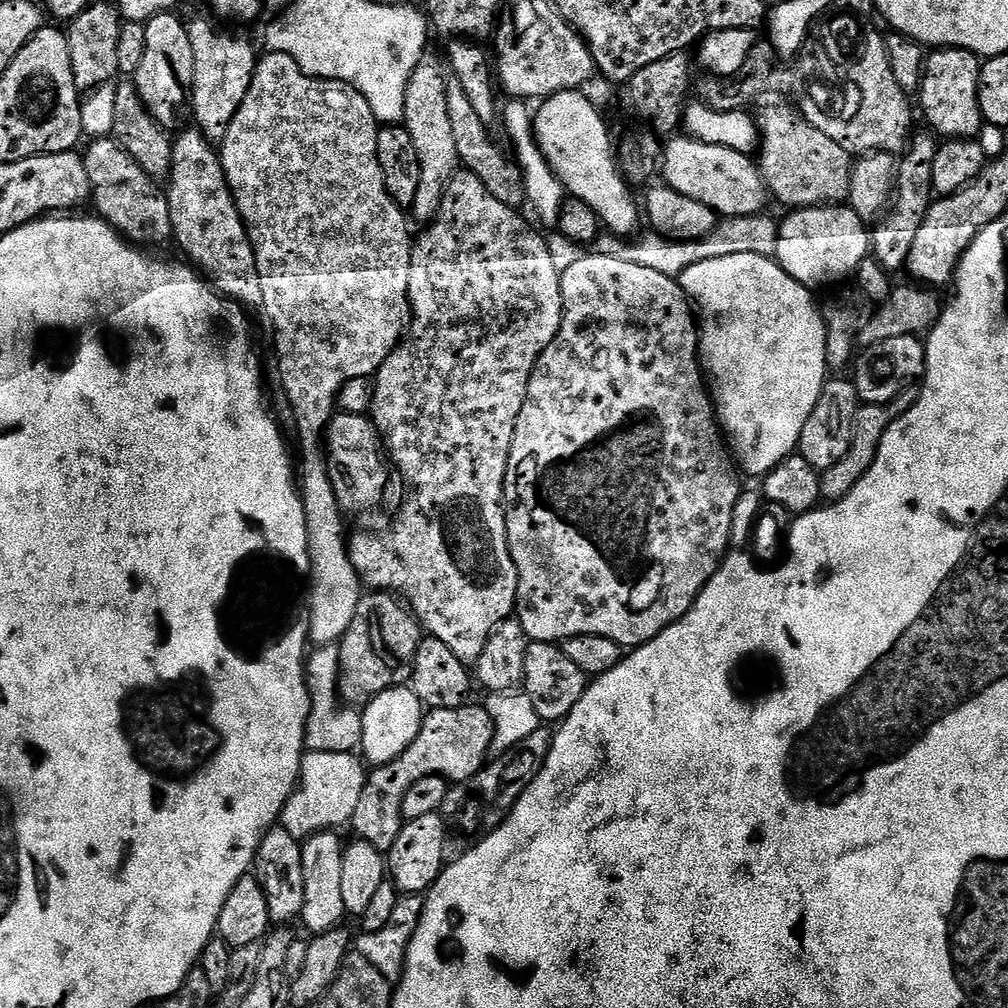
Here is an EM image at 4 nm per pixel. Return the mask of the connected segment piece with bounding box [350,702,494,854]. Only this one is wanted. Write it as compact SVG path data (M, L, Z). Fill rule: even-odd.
M473 702L463 708L434 708L423 717L417 737L402 754L392 761L377 764L368 772L362 786L362 799L354 810L350 828L359 839L370 842L382 853L388 853L398 842L398 834L405 823L402 802L406 802L406 790L421 778L443 776L449 782L455 780L475 781L476 776L489 763L494 738L494 722L487 707L480 708Z

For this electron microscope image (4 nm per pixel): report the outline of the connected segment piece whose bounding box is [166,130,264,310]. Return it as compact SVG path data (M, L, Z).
M199 130L191 131L181 131L181 136L173 139L172 170L166 177L175 247L180 247L189 256L185 257L206 273L217 292L235 300L245 309L259 309L264 302L262 278L256 269L252 240L232 197L220 153L213 141L207 140Z

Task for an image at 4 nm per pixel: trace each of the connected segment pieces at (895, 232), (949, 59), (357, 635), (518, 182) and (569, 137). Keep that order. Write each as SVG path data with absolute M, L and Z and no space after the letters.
M917 131L913 135L903 153L904 161L902 159L899 161L894 181L894 203L890 210L883 213L882 219L875 225L877 228L873 227L870 232L871 255L889 274L896 274L899 268L903 269L907 265L914 238L918 238L918 226L922 226L924 216L928 213L928 207L934 199L932 179L934 178L934 154L938 147L938 140L931 131L923 131Z
M938 48L927 53L924 61L924 81L920 83L918 108L928 119L927 127L944 138L970 140L980 135L985 124L978 106L978 78L981 57L965 48Z
M383 590L361 595L354 622L338 644L341 701L348 706L365 706L384 691L407 685L421 639L420 622L401 597Z
M449 79L446 90L446 110L450 114L450 127L454 129L454 143L458 145L458 158L461 165L476 175L482 186L486 186L486 190L490 190L490 194L498 198L498 202L519 209L520 203L524 204L526 200L525 173L511 155L508 157L492 141L492 136L488 133L491 132L489 125L484 124L482 118L478 118L478 113L474 111L474 106L470 106L462 86L458 86L458 82L453 79Z
M583 91L556 92L547 97L534 112L537 146L541 148L546 162L564 184L568 196L577 196L594 206L600 215L601 225L611 233L628 238L633 235L636 223L642 220L638 200L632 197L633 189L626 183L618 167L618 156L612 153L612 140L600 112L584 97Z

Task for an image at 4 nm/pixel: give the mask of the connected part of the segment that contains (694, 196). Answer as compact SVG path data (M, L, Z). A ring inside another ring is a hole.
M672 140L662 152L663 183L691 200L697 200L721 217L752 216L763 213L770 201L764 175L751 155L726 146L703 144L700 140Z

